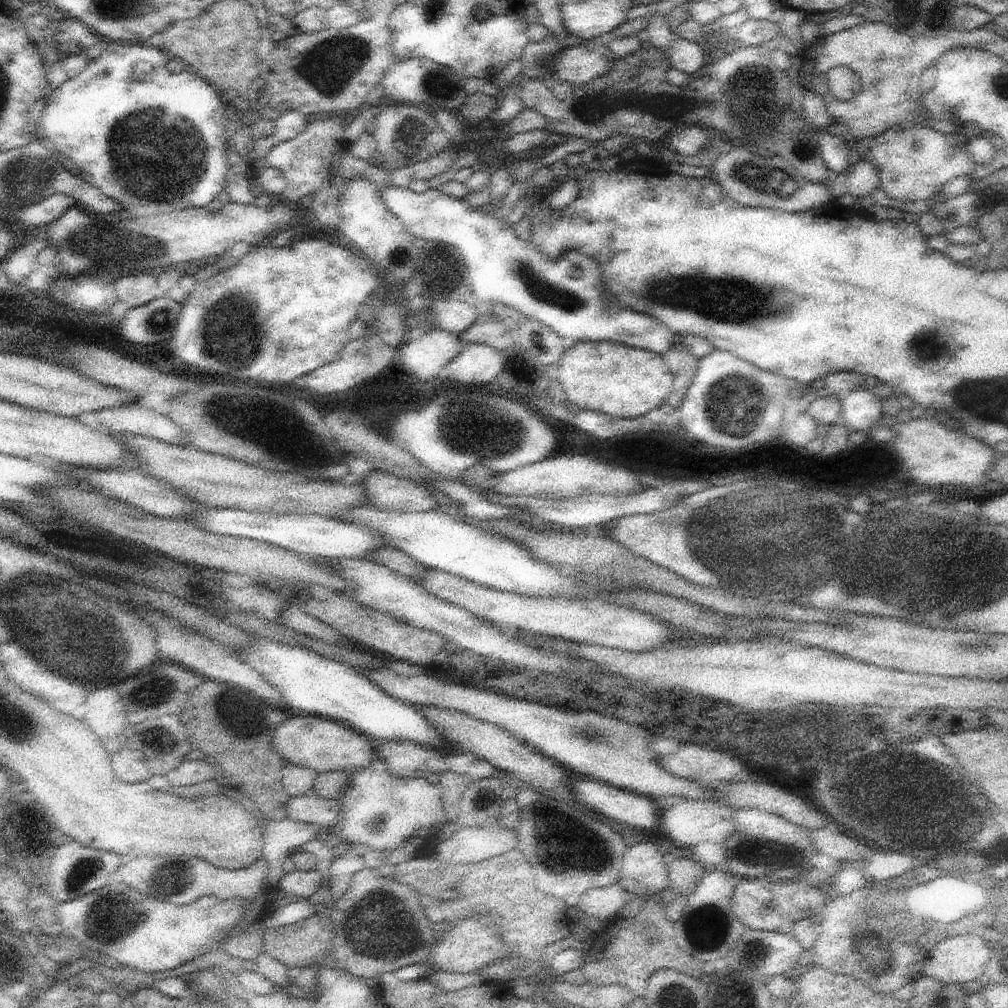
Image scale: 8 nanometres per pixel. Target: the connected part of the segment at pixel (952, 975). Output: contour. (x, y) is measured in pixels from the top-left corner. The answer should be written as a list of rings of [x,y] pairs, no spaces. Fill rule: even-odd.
[[[971,934],[957,936],[953,940],[943,940],[935,944],[923,962],[923,976],[935,978],[947,986],[971,986],[983,978],[983,966],[989,960],[989,944],[983,938],[975,938]]]

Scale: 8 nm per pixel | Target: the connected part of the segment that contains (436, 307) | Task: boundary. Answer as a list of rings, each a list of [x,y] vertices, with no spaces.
[[[435,300],[431,302],[433,312],[433,320],[429,324],[429,328],[441,328],[441,332],[449,332],[449,334],[463,334],[467,328],[473,326],[473,322],[477,320],[477,314],[481,312],[479,306],[469,306],[467,302],[459,302],[459,300]]]

